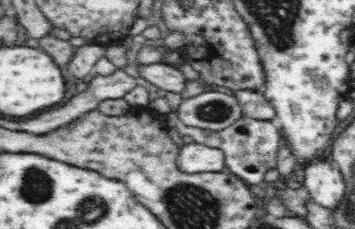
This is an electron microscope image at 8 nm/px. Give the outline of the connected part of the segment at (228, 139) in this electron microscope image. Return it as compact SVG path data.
M176 112L164 116L166 116L168 127L175 127L183 136L188 135L196 142L222 150L223 161L226 162L230 173L242 178L248 185L263 182L266 172L276 167L276 155L278 147L280 147L281 135L280 126L276 121L252 119L244 113L230 127L226 127L222 131L210 131L182 123Z

